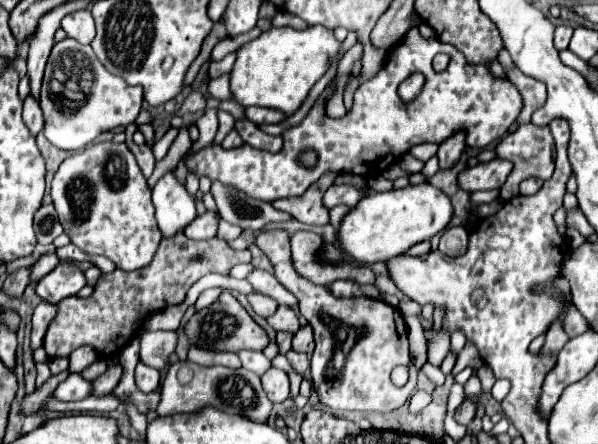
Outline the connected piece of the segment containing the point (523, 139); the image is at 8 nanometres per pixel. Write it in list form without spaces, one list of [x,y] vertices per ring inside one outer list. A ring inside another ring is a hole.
[[[521,124],[519,130],[515,134],[507,134],[499,144],[497,144],[497,156],[511,160],[515,164],[513,172],[509,174],[509,180],[505,184],[505,188],[501,188],[501,198],[509,200],[513,196],[517,196],[517,186],[521,180],[529,178],[529,176],[537,176],[537,178],[551,178],[553,168],[555,168],[555,142],[553,136],[549,132],[549,126],[535,126],[535,124]]]

